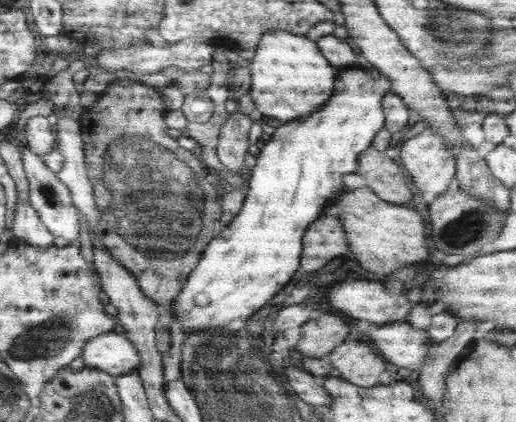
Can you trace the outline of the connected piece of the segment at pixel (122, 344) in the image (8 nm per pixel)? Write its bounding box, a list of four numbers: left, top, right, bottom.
[79,332,140,378]

